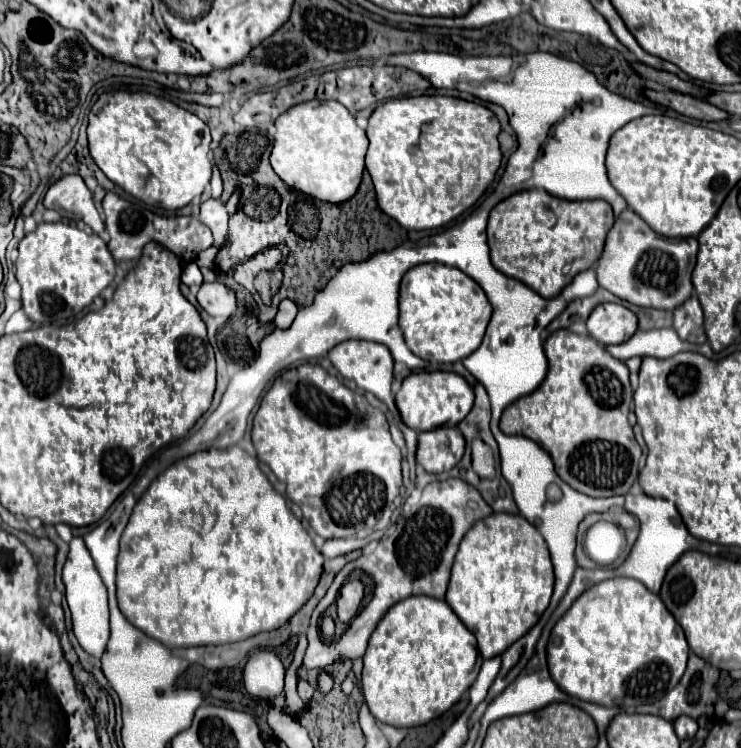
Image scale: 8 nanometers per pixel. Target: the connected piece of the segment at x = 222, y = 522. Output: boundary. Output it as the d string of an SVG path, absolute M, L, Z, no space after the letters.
M230 446L224 450L210 448L172 464L150 484L150 488L142 494L142 498L134 506L130 522L120 540L118 578L116 578L118 606L130 624L134 624L142 632L146 632L146 636L162 642L168 648L230 644L256 636L258 632L270 632L274 628L280 628L280 624L286 624L286 620L290 620L290 616L294 616L298 608L302 608L302 604L306 604L306 600L310 600L310 596L314 594L314 588L318 586L318 580L322 576L322 568L324 568L324 556L314 546L302 522L290 512L284 496L274 490L266 474L260 470L256 458L246 454L240 446Z

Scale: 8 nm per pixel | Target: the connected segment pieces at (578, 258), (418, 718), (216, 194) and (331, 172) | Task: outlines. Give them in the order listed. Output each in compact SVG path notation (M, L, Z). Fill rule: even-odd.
M524 190L518 194L512 194L510 198L496 204L490 212L488 220L488 246L492 264L496 270L510 278L518 278L532 290L536 290L544 298L554 298L574 280L578 272L584 272L588 268L596 268L602 252L606 234L614 226L614 214L612 206L606 200L580 200L570 202L562 198L554 198L544 190Z
M410 596L386 612L370 638L362 670L366 704L384 724L422 726L450 710L474 684L476 662L476 638L452 608L438 598Z
M213 165L212 179L211 179L212 197L219 199L223 192L223 181L220 176L220 171L216 165Z
M310 100L290 108L276 120L270 164L290 188L330 204L342 204L356 194L362 182L366 150L366 132L340 102Z

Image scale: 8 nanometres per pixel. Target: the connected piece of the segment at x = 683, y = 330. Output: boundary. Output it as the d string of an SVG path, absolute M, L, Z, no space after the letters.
M692 294L682 306L674 310L674 330L686 342L694 344L706 342L706 332L702 326L702 306L696 294Z

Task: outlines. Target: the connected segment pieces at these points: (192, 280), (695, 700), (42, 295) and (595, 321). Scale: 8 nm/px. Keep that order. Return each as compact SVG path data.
M194 262L184 268L184 272L182 272L182 282L184 282L192 292L196 292L196 290L200 288L200 284L202 284L202 274L200 274L200 268L198 268Z
M690 654L690 660L688 660L688 668L682 676L682 680L678 682L678 686L668 692L662 700L654 702L654 704L644 704L644 706L638 706L636 712L642 712L642 714L656 714L656 716L662 716L666 720L676 720L678 716L690 716L694 720L698 720L700 716L708 716L712 718L714 714L714 698L716 698L716 690L714 690L714 684L718 680L718 668L714 668L712 664L708 664L706 660L702 660L700 656L696 654Z
M42 222L34 232L26 234L18 246L16 280L22 288L22 310L32 322L40 322L42 316L72 318L100 296L114 280L114 270L116 262L100 236L86 234L66 222Z
M598 304L586 322L588 334L602 344L622 344L638 330L638 318L622 304Z

